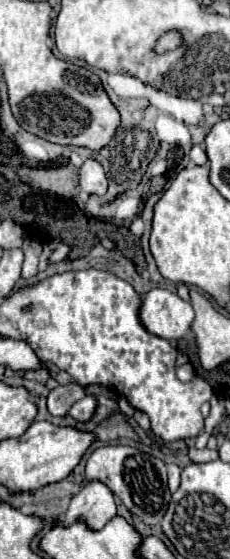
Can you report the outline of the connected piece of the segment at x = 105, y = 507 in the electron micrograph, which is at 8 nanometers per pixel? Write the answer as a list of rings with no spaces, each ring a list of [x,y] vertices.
[[[89,481],[69,503],[65,525],[71,525],[77,517],[83,517],[93,529],[101,529],[111,517],[117,515],[115,495],[101,481]]]

